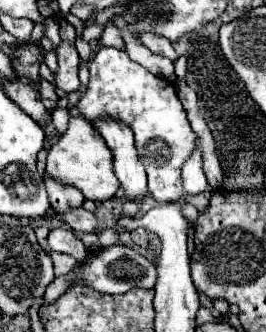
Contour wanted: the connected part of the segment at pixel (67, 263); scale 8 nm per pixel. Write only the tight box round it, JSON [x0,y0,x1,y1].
[48,251,76,277]

